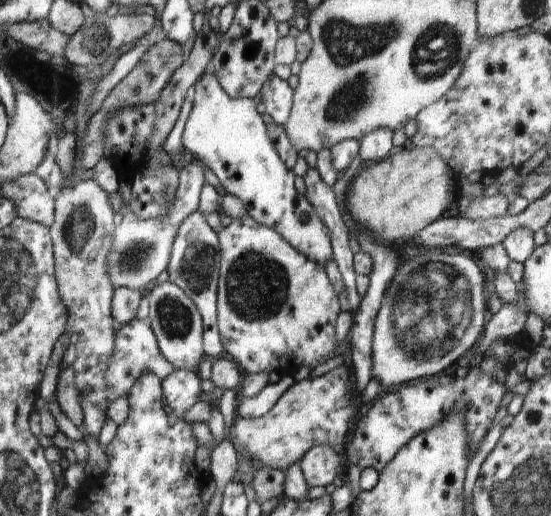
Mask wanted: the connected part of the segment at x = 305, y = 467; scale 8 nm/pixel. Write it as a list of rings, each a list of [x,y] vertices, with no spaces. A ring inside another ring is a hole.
[[[316,445],[305,455],[299,464],[304,472],[306,483],[313,487],[322,488],[332,484],[338,475],[338,468],[345,461],[341,451],[334,446]]]

